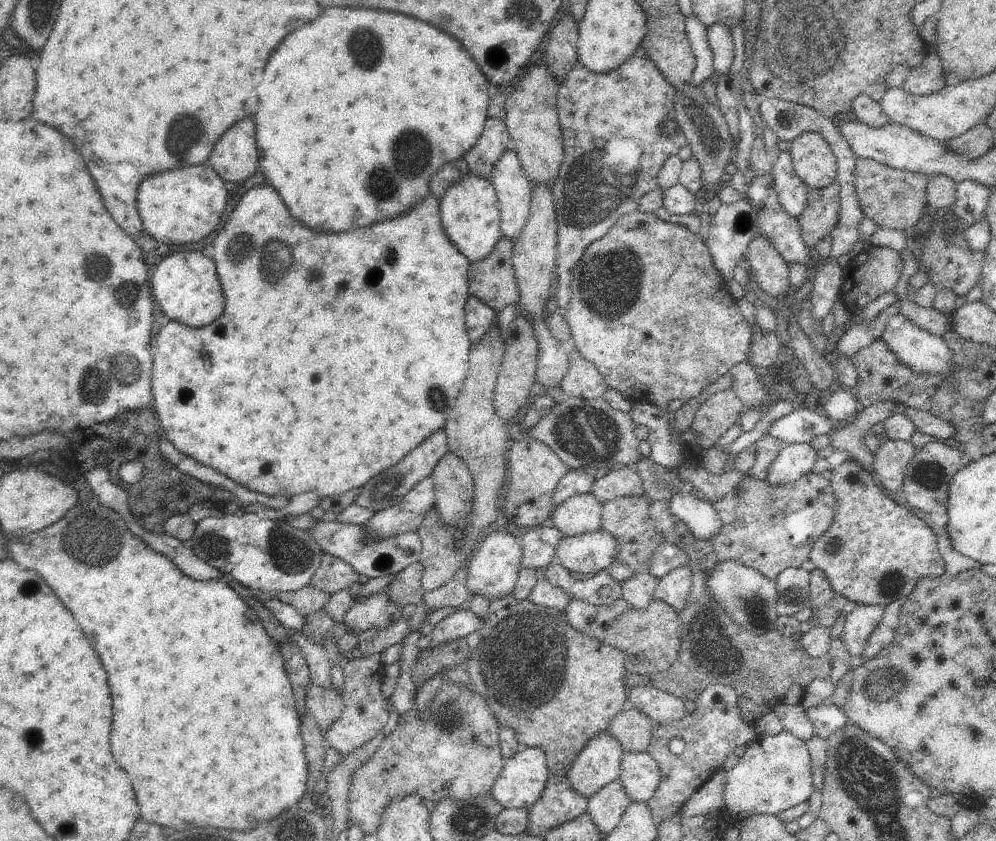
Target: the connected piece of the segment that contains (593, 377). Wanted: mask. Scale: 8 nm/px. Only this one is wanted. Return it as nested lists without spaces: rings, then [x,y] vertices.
[[[570,346],[567,373],[559,386],[570,397],[599,399],[609,389],[606,381],[600,376],[596,366],[584,358],[579,350]]]

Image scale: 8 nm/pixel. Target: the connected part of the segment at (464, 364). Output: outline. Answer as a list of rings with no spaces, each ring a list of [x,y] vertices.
[[[268,184],[242,192],[242,198],[238,198],[238,201],[212,244],[213,261],[225,298],[222,316],[201,329],[170,321],[160,329],[153,344],[151,391],[159,425],[178,452],[205,467],[214,466],[216,472],[231,478],[245,489],[271,497],[295,497],[308,491],[316,493],[321,499],[334,494],[342,496],[348,490],[363,487],[370,478],[398,464],[429,436],[445,428],[469,375],[469,354],[473,344],[465,327],[465,308],[470,296],[470,264],[447,238],[439,211],[441,200],[432,194],[403,217],[376,223],[367,229],[357,228],[316,236],[312,230],[298,226],[298,222],[288,214],[282,198]]]

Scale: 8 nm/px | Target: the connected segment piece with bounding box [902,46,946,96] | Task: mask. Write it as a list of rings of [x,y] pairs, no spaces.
[[[932,46],[924,62],[910,69],[903,83],[903,89],[916,96],[931,95],[946,86],[941,58]]]

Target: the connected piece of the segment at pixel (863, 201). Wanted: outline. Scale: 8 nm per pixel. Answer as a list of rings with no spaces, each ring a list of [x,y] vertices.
[[[858,157],[855,162],[855,189],[865,216],[879,228],[905,230],[915,226],[922,218],[927,202],[926,187],[932,178],[926,173],[915,173],[908,169],[897,169],[877,160]]]

